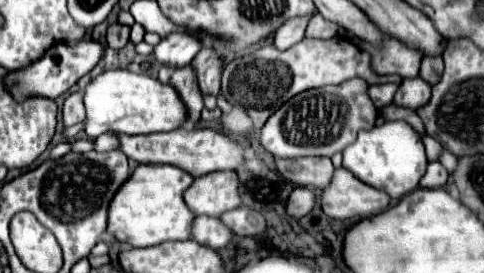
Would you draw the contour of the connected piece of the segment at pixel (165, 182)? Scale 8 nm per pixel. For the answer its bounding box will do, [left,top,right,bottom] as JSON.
[106,165,194,247]

